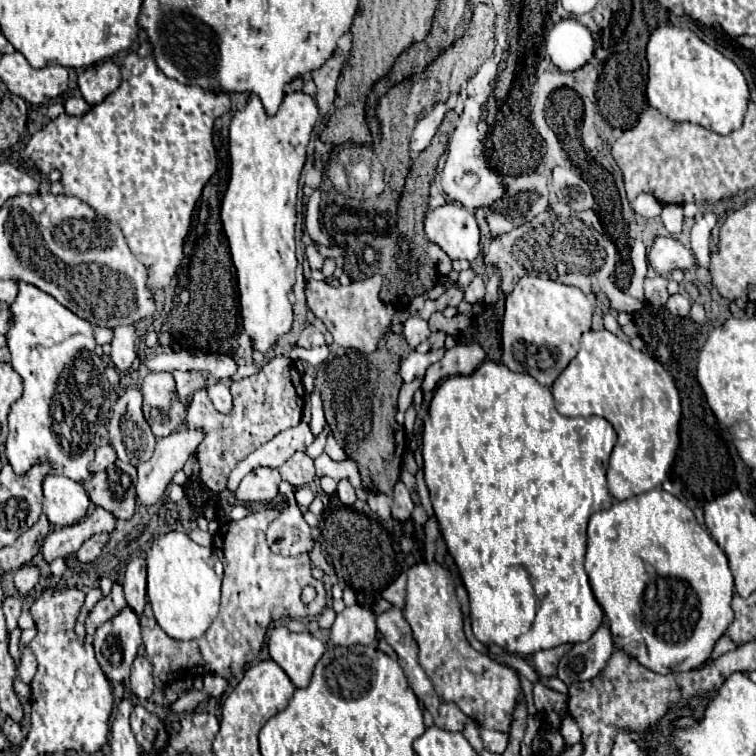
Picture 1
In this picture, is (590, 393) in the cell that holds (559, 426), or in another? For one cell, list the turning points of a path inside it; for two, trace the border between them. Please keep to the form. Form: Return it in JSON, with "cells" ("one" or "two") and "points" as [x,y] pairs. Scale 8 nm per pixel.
{"cells":"two","points":[[550,387],[554,397],[555,409],[561,415],[567,417],[596,415],[607,419],[617,434],[617,442],[613,449]]}

